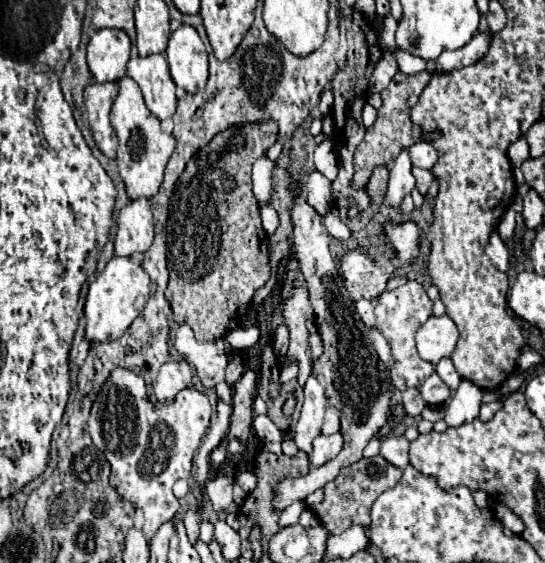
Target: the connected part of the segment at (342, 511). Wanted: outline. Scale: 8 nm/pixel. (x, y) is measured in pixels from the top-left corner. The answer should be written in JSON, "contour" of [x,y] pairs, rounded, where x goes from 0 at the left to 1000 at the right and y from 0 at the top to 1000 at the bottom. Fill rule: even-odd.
{"contour":[[[686,810],[686,813],[664,813],[661,821],[631,831],[624,845],[609,860],[594,863],[594,888],[587,895],[572,899],[572,909],[583,917],[587,931],[602,941],[602,948],[628,948],[650,931],[661,931],[668,938],[679,934],[679,902],[686,888],[712,867],[727,863],[734,853],[738,838],[719,828],[705,810]]]}

